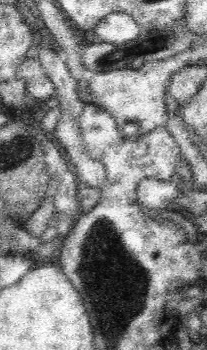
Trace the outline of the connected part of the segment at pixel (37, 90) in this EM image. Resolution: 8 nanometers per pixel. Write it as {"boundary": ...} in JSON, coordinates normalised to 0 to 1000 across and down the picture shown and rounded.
{"boundary":[[[126,166],[87,194],[82,223],[126,234],[126,257],[140,280],[184,286],[237,286],[271,280],[271,251],[227,209],[203,197],[179,166]]]}

